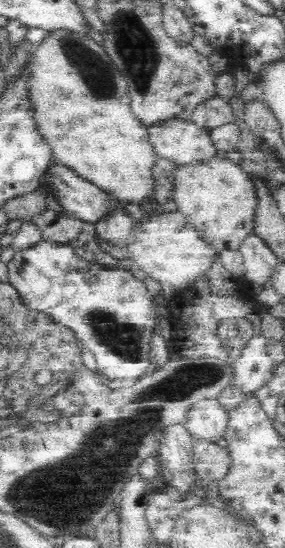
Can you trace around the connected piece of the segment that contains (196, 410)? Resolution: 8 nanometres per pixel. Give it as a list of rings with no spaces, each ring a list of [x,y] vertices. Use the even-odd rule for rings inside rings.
[[[217,399],[199,401],[190,405],[185,412],[185,427],[195,440],[204,439],[215,443],[222,437],[226,422],[228,415]]]

